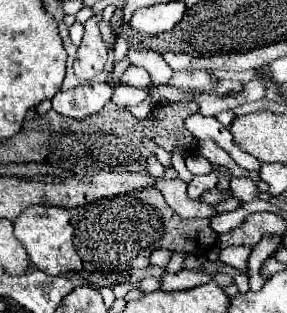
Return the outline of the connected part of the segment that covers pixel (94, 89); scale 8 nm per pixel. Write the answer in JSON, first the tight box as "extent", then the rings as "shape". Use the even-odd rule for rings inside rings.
{"extent":[52,81,112,119],"shape":[[[106,81],[84,83],[68,91],[60,91],[52,99],[52,107],[58,115],[82,119],[98,113],[112,97],[112,85]]]}

